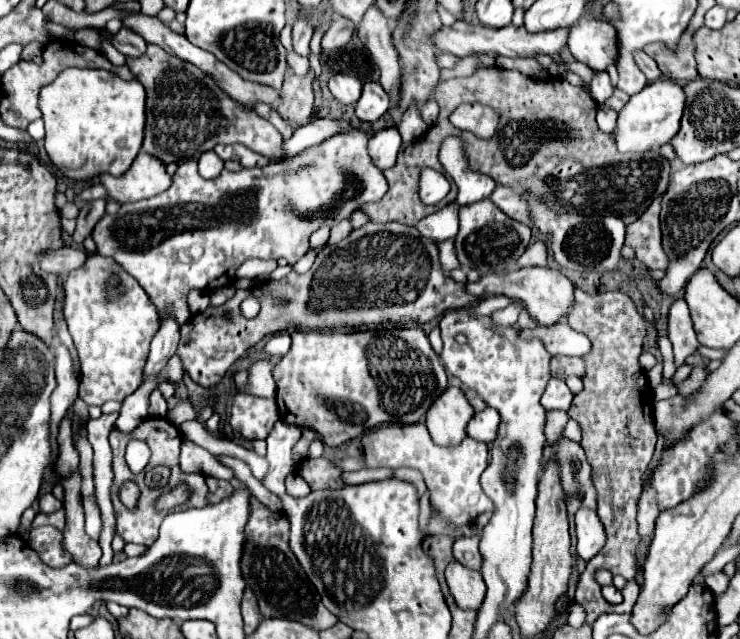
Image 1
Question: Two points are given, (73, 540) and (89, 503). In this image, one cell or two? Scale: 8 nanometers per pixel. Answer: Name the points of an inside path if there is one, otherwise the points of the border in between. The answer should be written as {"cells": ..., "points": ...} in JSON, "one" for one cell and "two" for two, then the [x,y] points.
{"cells":"two","points":[[83,497],[82,503],[85,512],[85,531],[88,533],[88,536],[91,536],[94,540],[99,541]]}

